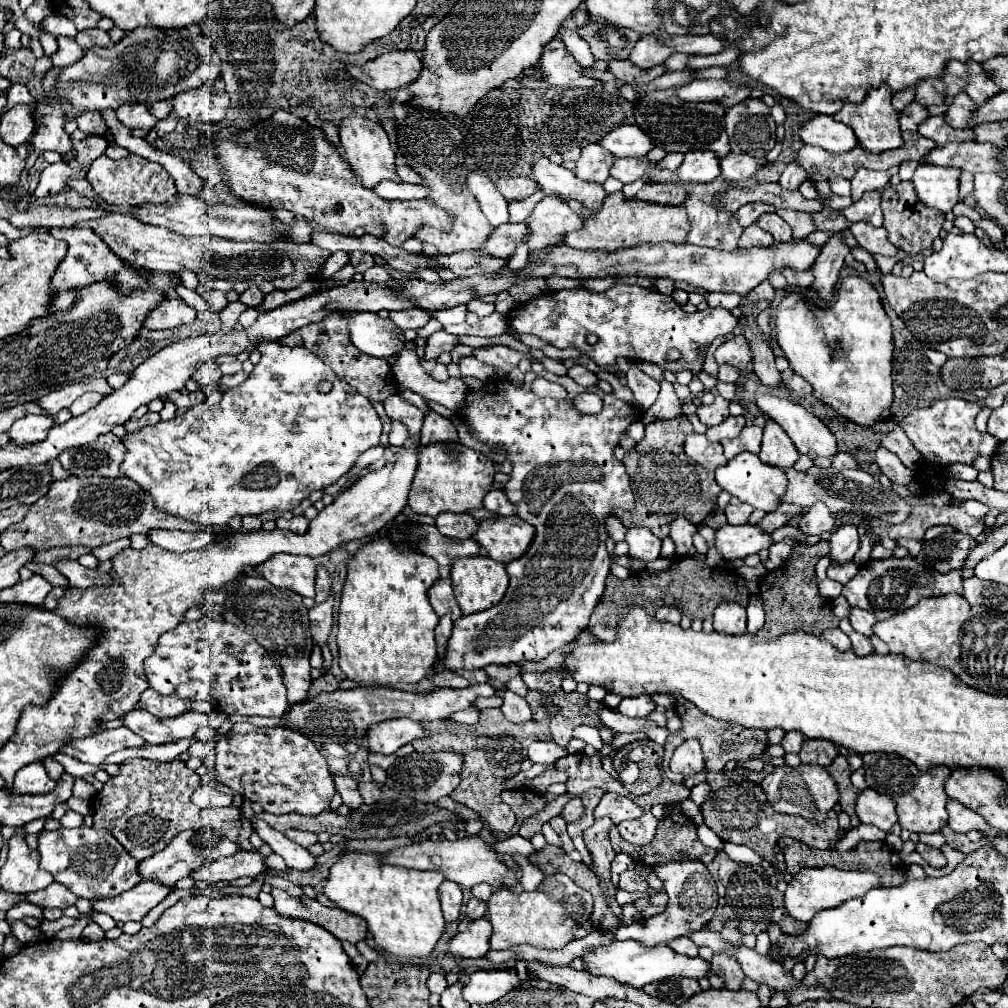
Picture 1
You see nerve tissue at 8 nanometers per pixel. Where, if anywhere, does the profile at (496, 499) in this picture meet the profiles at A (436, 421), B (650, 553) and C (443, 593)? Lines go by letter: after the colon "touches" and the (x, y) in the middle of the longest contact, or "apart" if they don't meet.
A: apart
B: apart
C: apart

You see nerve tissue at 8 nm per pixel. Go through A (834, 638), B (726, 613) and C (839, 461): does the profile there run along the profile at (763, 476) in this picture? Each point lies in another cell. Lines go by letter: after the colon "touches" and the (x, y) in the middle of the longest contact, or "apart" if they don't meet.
A: apart
B: apart
C: apart

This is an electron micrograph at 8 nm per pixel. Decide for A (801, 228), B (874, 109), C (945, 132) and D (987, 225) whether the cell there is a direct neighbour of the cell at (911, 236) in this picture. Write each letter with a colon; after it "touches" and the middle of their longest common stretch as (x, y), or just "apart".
A: apart
B: apart
C: apart
D: apart

